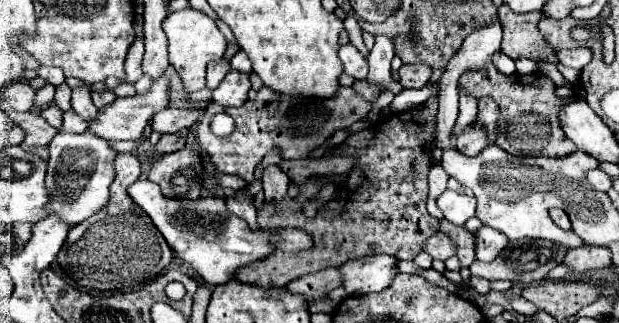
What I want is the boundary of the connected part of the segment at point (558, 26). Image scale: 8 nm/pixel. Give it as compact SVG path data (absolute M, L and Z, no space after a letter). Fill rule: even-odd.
M543 17L538 23L540 33L544 35L544 39L550 43L552 49L560 51L560 49L574 49L574 47L582 47L586 43L582 41L574 41L570 37L570 31L578 25L578 21L572 17L566 19L554 20Z

